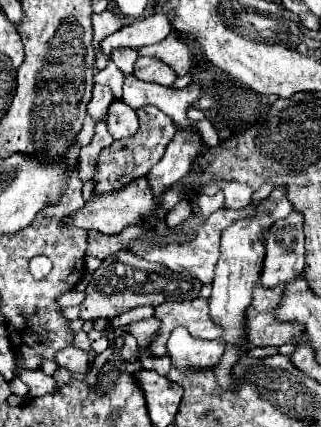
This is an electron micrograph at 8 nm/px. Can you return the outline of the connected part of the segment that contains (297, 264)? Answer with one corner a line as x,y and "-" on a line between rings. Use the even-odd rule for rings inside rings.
291,211
285,219
279,219
271,225
271,229
265,235
265,263
261,273
261,285
263,287
277,287
279,283
287,283
297,279
303,273
305,267
305,235
303,235
303,215
299,211

